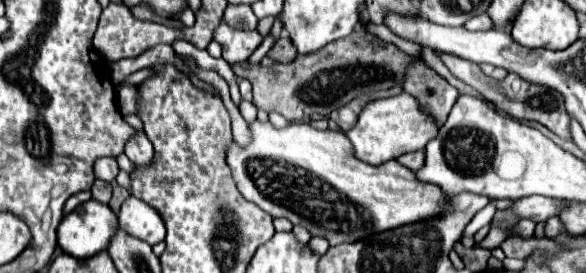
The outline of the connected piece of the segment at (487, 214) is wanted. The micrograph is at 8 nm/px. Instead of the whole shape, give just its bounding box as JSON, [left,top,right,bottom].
[462,202,496,236]

